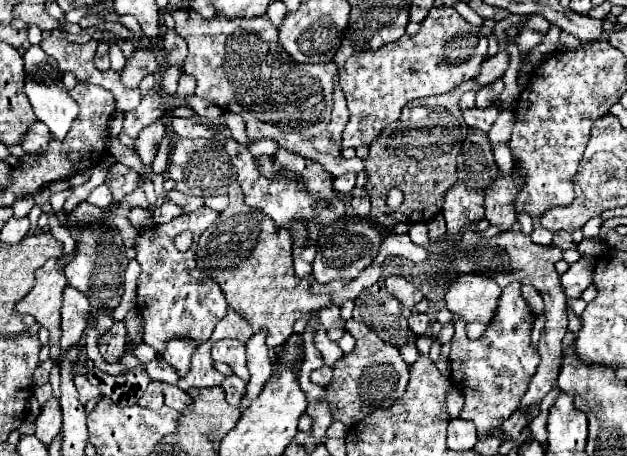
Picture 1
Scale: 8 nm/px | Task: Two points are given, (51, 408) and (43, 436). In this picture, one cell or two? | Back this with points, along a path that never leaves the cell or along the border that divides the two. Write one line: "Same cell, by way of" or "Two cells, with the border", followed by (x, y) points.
Same cell, by way of (46, 422)

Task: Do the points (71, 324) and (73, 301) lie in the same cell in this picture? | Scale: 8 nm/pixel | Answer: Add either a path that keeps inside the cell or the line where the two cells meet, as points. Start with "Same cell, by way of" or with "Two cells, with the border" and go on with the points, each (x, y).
Same cell, by way of (74, 314)

